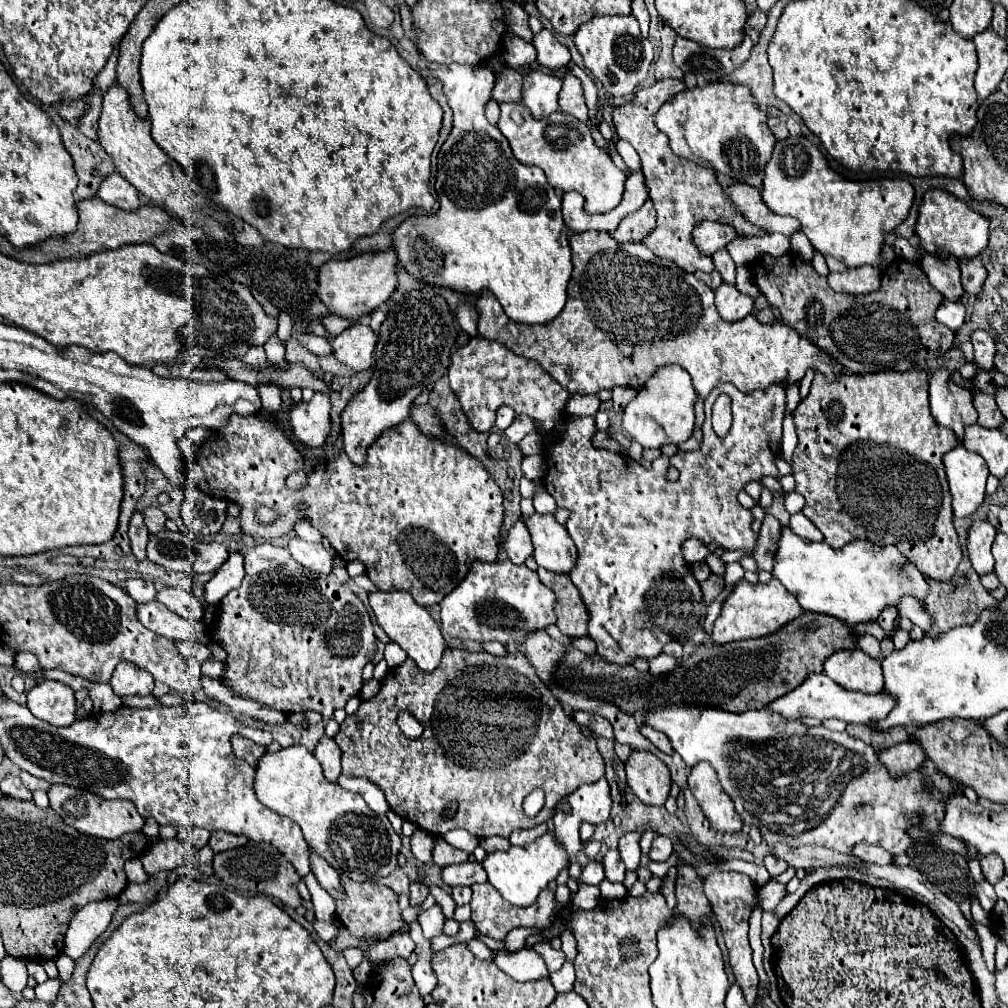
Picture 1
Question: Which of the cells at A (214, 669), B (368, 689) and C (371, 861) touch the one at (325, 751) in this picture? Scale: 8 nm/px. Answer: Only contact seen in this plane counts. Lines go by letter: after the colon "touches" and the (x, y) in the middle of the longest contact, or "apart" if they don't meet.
A: apart
B: apart
C: touches (322, 769)

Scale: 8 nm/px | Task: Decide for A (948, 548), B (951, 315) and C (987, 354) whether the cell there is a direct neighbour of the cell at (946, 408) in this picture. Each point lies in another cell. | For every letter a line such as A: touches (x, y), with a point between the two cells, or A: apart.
A: touches (934, 417)
B: apart
C: apart

